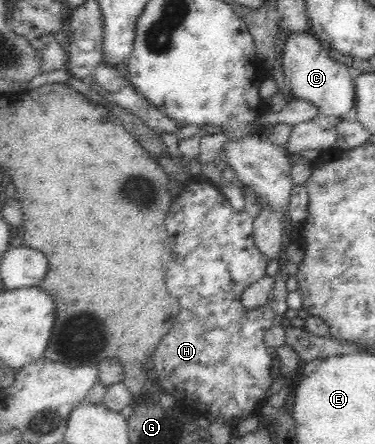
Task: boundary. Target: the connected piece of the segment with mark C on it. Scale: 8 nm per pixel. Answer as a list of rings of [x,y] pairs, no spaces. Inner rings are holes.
[[[309,32],[304,33],[288,33],[286,41],[282,45],[280,67],[282,73],[286,77],[287,90],[294,94],[295,98],[306,100],[321,109],[321,115],[329,117],[332,120],[339,120],[354,107],[356,103],[356,93],[353,84],[353,79],[350,76],[350,71],[334,57],[330,56],[330,48],[318,40]]]

